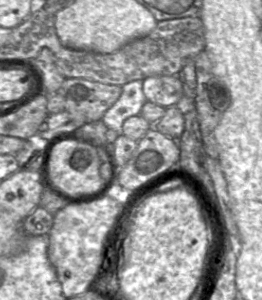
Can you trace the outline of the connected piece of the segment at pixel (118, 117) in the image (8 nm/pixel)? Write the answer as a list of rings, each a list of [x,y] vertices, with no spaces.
[[[135,80],[124,84],[119,99],[104,113],[103,123],[118,133],[121,133],[123,122],[139,115],[146,97],[143,93],[143,80]]]

